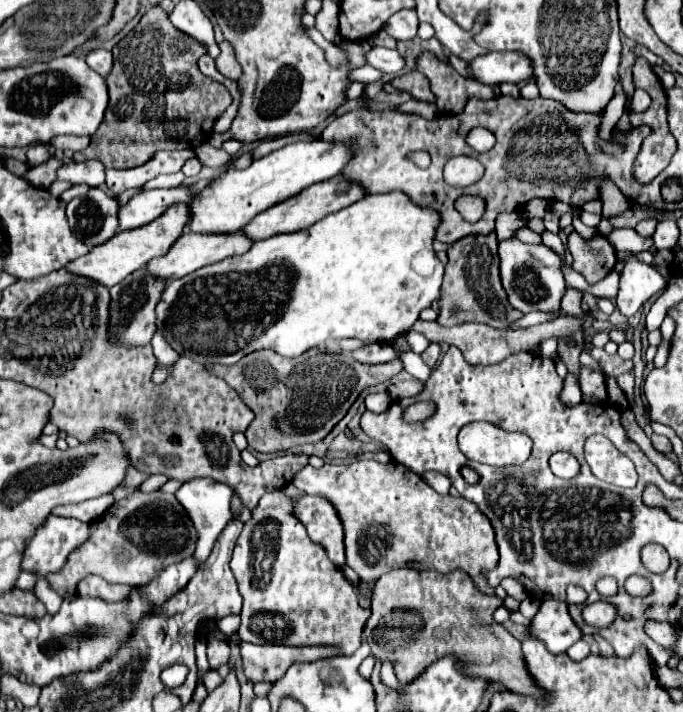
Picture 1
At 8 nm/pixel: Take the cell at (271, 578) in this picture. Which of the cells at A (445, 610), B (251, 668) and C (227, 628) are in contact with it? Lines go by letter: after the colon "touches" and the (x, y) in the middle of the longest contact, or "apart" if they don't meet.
A: touches (365, 622)
B: touches (293, 646)
C: touches (240, 622)

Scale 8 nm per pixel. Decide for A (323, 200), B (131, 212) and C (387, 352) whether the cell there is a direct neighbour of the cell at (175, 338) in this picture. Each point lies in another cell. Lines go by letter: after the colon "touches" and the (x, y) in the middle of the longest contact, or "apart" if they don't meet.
A: touches (314, 223)
B: apart
C: touches (380, 341)

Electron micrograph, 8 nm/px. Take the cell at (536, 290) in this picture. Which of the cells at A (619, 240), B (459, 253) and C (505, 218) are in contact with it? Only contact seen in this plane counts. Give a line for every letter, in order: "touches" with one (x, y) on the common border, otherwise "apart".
A: apart
B: touches (502, 285)
C: touches (506, 239)

